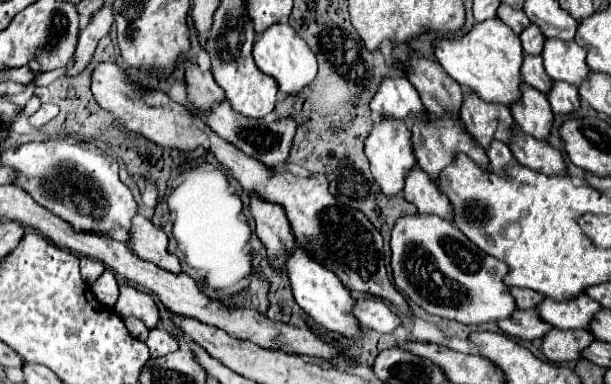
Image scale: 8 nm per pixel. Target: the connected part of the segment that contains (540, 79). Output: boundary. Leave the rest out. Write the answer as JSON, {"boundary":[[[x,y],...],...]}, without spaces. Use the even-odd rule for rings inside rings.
{"boundary":[[[523,55],[523,65],[521,65],[521,77],[525,83],[531,87],[549,93],[551,89],[551,79],[547,77],[543,69],[543,57],[541,55]]]}

